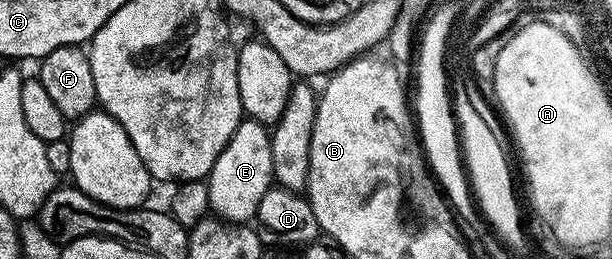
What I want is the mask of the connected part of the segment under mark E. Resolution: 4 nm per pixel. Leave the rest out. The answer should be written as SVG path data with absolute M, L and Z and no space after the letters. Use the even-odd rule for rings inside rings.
M249 117L243 118L220 157L216 157L216 165L209 173L209 210L228 223L249 224L260 205L260 197L264 197L264 193L272 186L273 178L272 149L267 124L257 123Z

